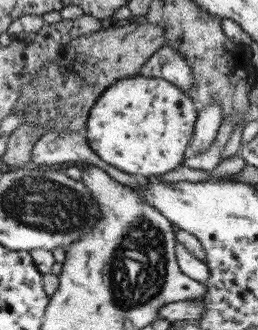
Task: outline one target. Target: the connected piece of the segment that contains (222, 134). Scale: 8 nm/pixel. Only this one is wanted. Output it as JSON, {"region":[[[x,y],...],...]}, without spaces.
{"region":[[[221,119],[221,129],[219,129],[219,133],[215,134],[214,141],[209,148],[205,152],[195,155],[187,152],[181,165],[206,172],[214,169],[221,160],[220,152],[233,130],[233,125],[235,123],[232,123],[232,119]]]}

